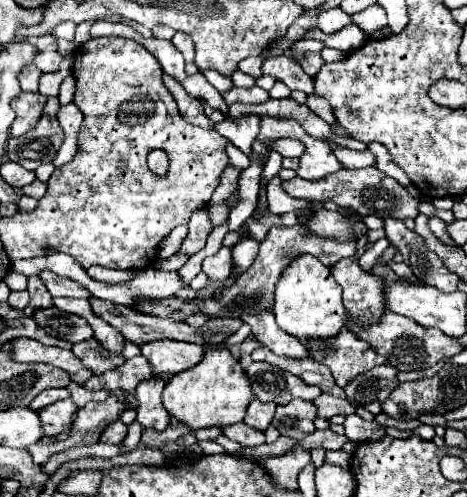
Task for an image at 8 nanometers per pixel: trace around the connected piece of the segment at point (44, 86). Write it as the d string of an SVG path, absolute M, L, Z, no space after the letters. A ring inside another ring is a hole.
M66 56L60 70L52 72L52 74L42 74L40 82L38 82L38 92L42 96L58 96L58 88L62 84L62 80L72 72L72 56Z

